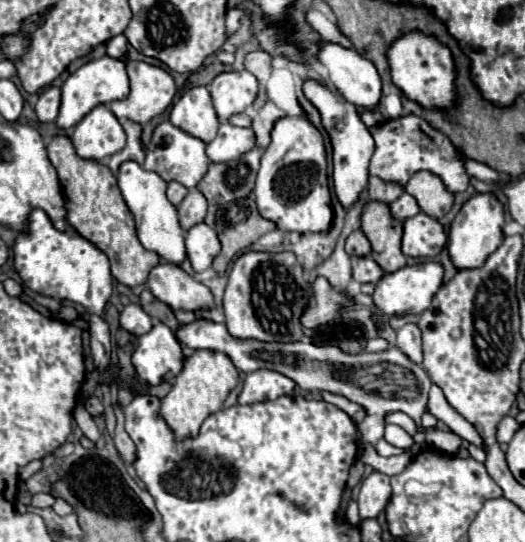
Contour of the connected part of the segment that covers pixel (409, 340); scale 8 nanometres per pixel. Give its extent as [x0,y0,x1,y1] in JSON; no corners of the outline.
[397,323,423,365]

